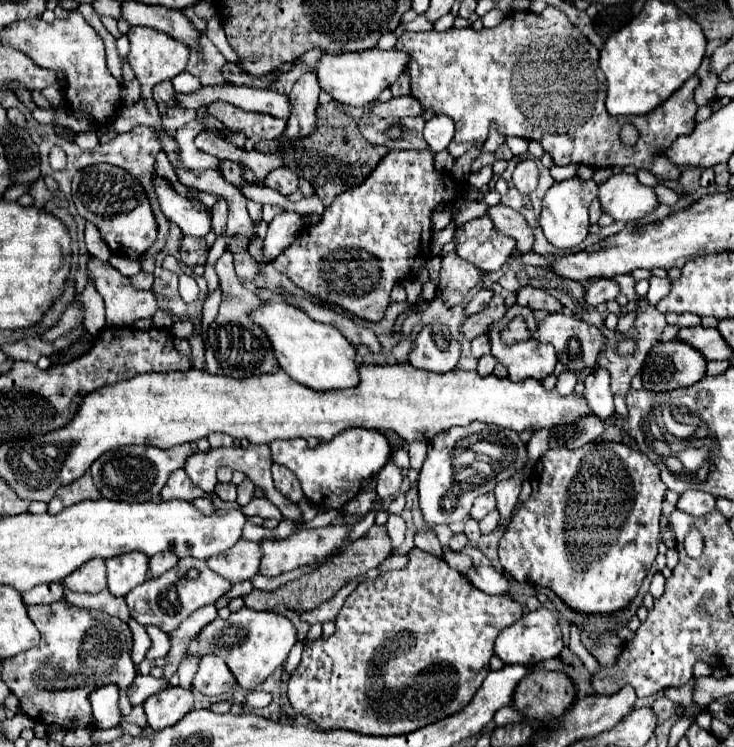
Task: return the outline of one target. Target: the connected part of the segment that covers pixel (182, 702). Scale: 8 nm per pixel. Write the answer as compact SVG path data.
M167 688L143 704L147 722L153 730L163 730L177 724L189 710L193 710L193 692L187 688Z

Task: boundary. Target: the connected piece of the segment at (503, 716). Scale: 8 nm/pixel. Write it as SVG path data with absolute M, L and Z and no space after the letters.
M507 706L507 708L497 710L493 720L495 720L495 724L497 724L497 726L501 726L501 724L509 724L509 722L517 722L517 720L519 720L519 712L517 712L515 708Z

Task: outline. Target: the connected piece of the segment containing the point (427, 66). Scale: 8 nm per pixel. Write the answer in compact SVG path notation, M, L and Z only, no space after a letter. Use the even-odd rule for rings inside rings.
M547 6L543 10L543 14L533 14L533 12L511 12L503 18L503 22L495 28L481 28L481 30L473 30L471 26L469 28L451 28L447 32L435 32L435 30L429 30L429 32L405 32L395 48L403 50L409 54L409 64L407 64L407 72L411 76L411 94L421 102L421 106L433 114L445 114L449 118L453 118L455 122L455 138L451 140L451 144L447 146L449 154L453 158L459 158L463 156L465 152L469 152L471 148L477 148L477 146L483 146L487 136L489 136L489 128L491 124L497 126L497 132L503 134L503 136L521 136L521 138L527 138L527 140L535 140L535 142L541 142L541 146L545 148L545 152L549 152L555 160L555 166L565 166L565 164L571 164L571 162L577 162L577 164L587 164L587 166L593 166L593 168L609 168L609 166L635 166L637 170L649 170L653 176L661 178L661 180L675 180L679 178L681 170L677 166L673 166L667 156L663 154L677 136L681 134L691 134L693 128L695 128L695 112L697 112L697 104L693 102L693 90L699 86L699 76L693 76L691 80L687 80L673 96L669 96L661 106L657 106L655 110L651 110L649 114L643 114L643 116L609 116L607 110L605 110L605 76L603 72L599 70L599 50L567 20L567 16L563 12L559 12L555 6ZM623 124L633 124L639 132L639 138L635 142L635 146L627 146L621 142L621 128Z

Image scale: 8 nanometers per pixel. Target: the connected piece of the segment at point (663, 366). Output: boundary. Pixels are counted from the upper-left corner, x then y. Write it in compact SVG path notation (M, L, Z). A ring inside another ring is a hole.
M671 340L657 342L641 370L643 388L653 392L665 392L673 388L687 388L699 382L707 374L707 360L699 350L687 342Z

